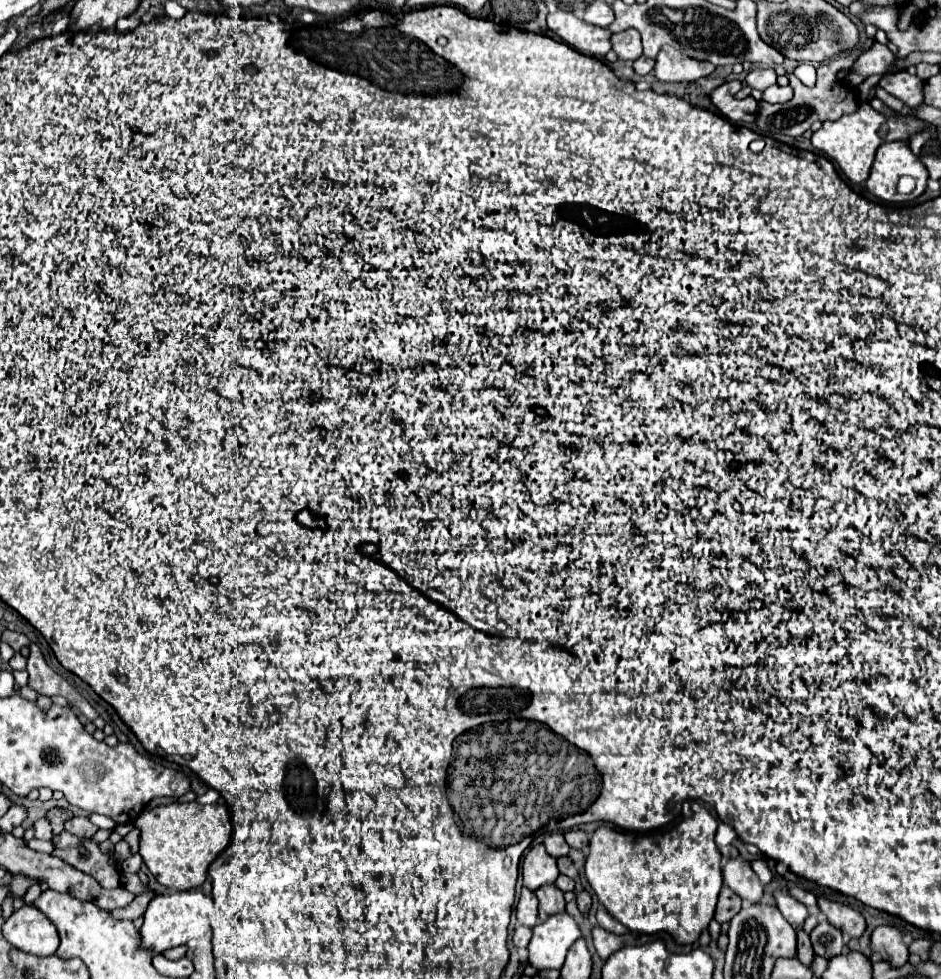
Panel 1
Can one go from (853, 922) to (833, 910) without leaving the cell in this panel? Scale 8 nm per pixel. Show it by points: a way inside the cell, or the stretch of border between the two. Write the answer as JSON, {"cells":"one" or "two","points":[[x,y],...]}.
{"cells":"one","points":[[841,919]]}

